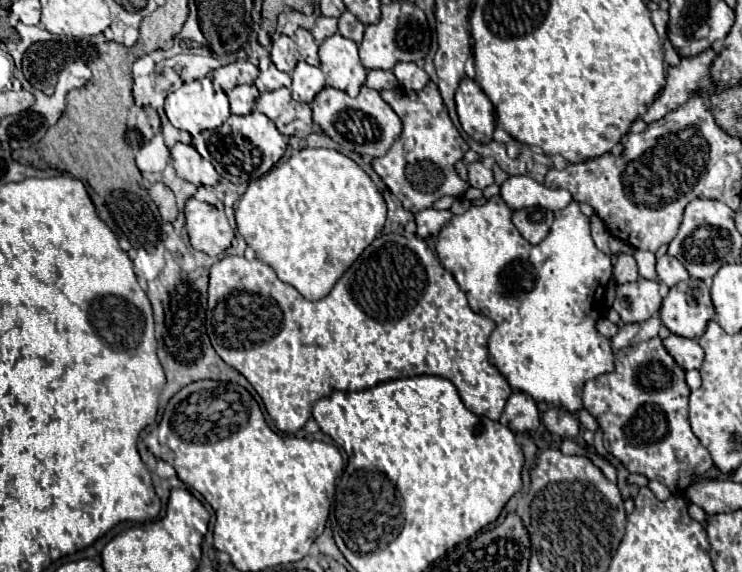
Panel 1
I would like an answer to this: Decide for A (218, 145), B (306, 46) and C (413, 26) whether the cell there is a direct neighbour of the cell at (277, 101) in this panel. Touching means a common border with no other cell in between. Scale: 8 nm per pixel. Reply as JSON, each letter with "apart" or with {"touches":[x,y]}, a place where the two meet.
{"A":{"touches":[272,121]},"B":"apart","C":"apart"}

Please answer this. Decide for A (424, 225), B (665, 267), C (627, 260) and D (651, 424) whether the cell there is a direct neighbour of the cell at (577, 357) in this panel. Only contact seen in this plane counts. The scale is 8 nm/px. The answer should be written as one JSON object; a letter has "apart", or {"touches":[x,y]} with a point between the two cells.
{"A":{"touches":[445,225]},"B":"apart","C":{"touches":[611,269]},"D":{"touches":[596,377]}}

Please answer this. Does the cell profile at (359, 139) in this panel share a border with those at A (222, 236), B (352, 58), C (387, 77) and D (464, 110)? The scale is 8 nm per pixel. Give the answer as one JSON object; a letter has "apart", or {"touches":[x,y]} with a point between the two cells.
{"A":"apart","B":{"touches":[345,91]},"C":{"touches":[372,88]},"D":"apart"}

